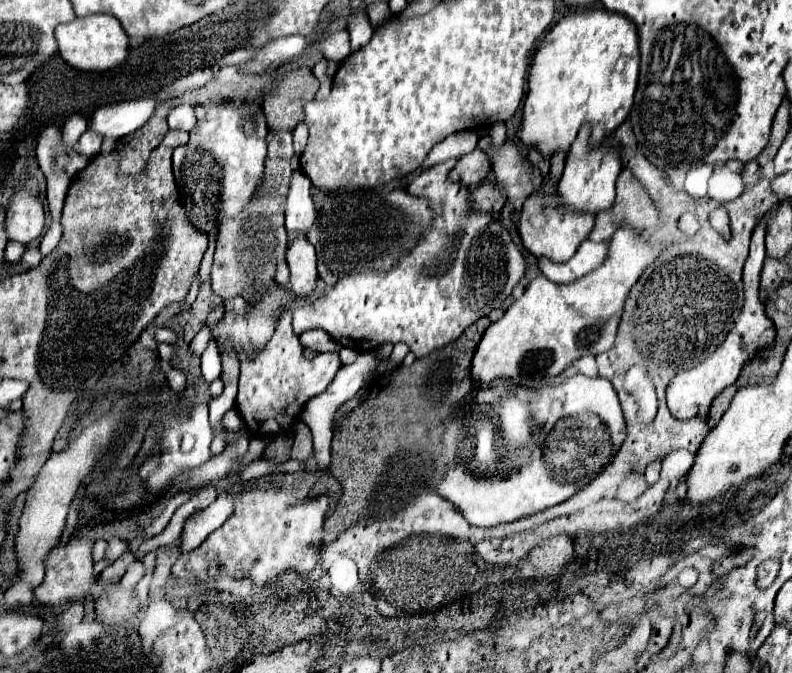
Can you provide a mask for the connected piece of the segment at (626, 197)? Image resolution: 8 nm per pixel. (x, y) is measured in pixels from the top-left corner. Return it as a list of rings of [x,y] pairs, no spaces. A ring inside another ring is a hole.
[[[623,169],[617,177],[617,197],[609,209],[595,215],[595,227],[589,233],[591,241],[609,241],[621,223],[629,223],[641,231],[649,231],[657,221],[657,207],[647,189],[635,179],[629,169]]]

